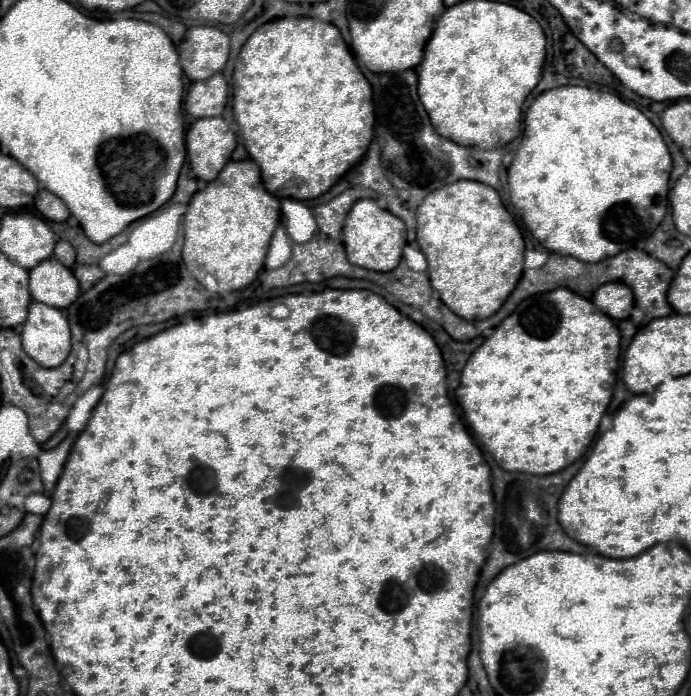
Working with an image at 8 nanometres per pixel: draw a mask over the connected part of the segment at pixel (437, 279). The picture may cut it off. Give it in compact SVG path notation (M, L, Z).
M456 180L456 182L448 184L448 186L442 186L442 188L434 190L434 192L430 192L430 194L422 200L422 204L418 206L417 237L414 242L409 244L416 244L416 246L422 248L422 252L426 254L426 258L428 258L428 276L430 276L430 282L432 282L434 290L440 294L440 300L442 300L454 314L458 314L458 316L462 316L462 318L468 318L468 320L484 320L484 318L490 318L490 316L502 306L502 302L506 300L506 296L514 290L514 286L516 286L516 282L518 282L518 278L520 278L520 274L522 274L522 270L524 270L525 242L518 224L503 205L500 194L498 194L492 186L482 184L482 182L476 182L476 180Z

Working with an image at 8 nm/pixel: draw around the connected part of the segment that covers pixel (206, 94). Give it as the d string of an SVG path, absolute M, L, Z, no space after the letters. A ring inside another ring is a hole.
M214 74L208 80L194 82L186 96L186 112L194 118L222 116L228 100L228 84L222 74Z

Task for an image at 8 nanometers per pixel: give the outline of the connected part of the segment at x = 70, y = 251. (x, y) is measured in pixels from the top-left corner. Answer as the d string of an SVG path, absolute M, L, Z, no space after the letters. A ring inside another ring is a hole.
M58 240L58 242L56 242L56 248L54 248L54 256L56 256L62 264L72 266L72 264L74 264L74 260L76 260L76 250L74 250L68 242Z

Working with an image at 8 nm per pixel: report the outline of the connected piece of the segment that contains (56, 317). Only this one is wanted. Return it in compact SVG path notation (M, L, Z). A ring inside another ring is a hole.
M32 300L28 308L28 318L22 324L22 346L24 346L24 352L40 366L44 368L60 366L70 354L70 328L62 310L50 308L48 304Z

